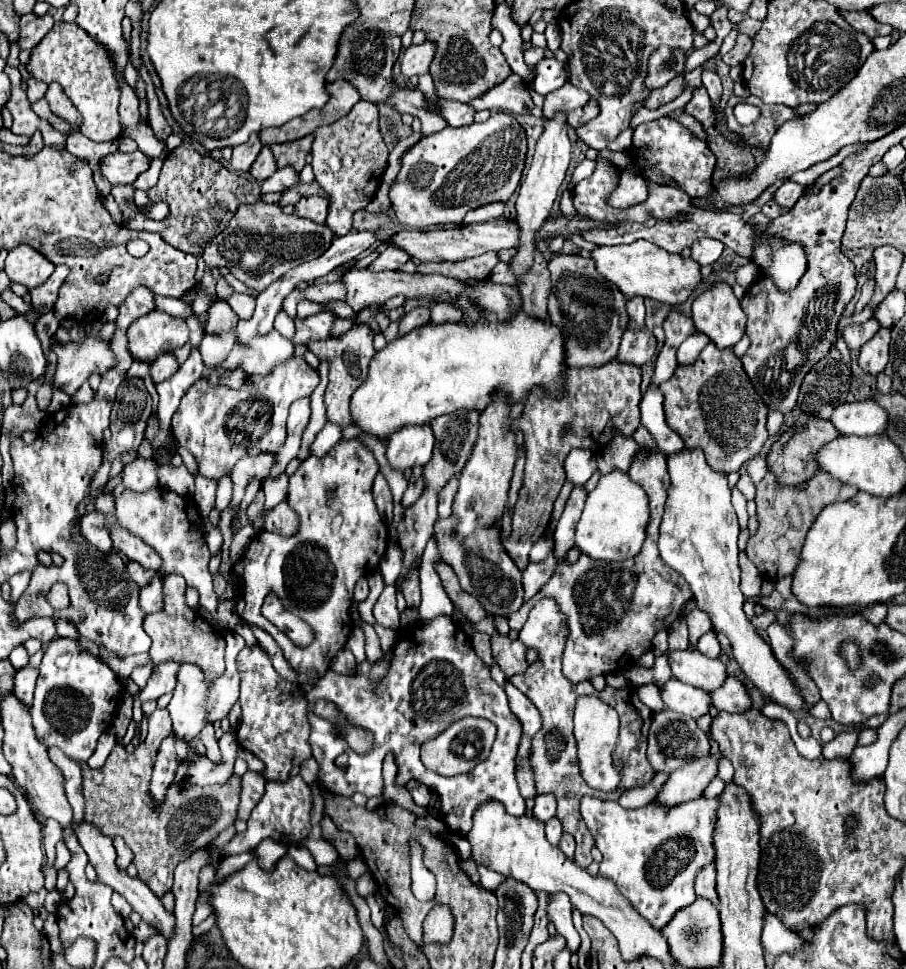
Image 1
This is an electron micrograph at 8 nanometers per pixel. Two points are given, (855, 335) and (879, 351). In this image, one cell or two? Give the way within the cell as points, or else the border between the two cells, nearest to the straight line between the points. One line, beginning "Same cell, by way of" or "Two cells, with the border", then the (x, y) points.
Two cells, with the border (860, 350), (861, 346), (871, 340), (881, 328)

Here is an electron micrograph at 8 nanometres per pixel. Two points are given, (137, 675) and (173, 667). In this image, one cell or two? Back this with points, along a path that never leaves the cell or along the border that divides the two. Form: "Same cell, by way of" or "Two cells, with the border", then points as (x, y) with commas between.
Two cells, with the border (140, 691), (142, 690), (142, 687), (144, 687), (144, 685), (147, 685), (148, 679), (151, 677), (154, 666)

